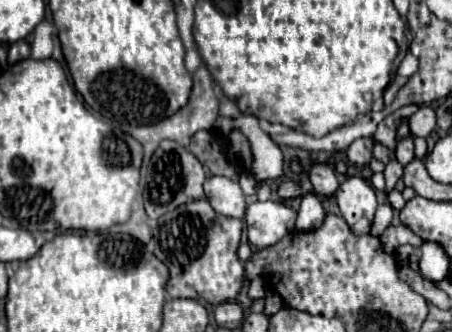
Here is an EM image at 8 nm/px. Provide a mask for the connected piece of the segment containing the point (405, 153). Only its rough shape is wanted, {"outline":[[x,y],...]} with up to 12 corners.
{"outline":[[402,139],[396,147],[400,165],[408,165],[414,159],[412,139]]}

